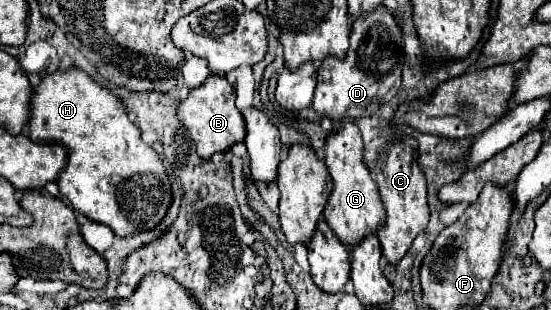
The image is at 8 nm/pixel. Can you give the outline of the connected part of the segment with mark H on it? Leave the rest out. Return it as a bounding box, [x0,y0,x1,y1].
[29,66,171,236]

